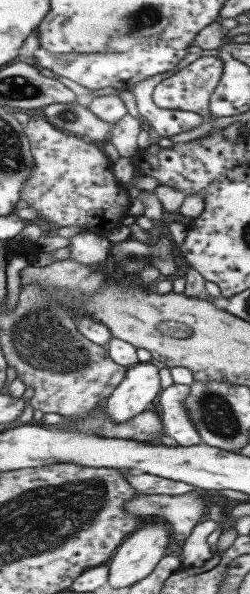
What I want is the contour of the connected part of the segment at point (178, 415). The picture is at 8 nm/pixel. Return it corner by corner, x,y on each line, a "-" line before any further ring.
173,383
163,389
159,395
159,403
163,414
163,430
165,435
173,437
179,446
201,444
202,439
195,424
189,418
189,412
185,408
185,399
191,391
191,385

